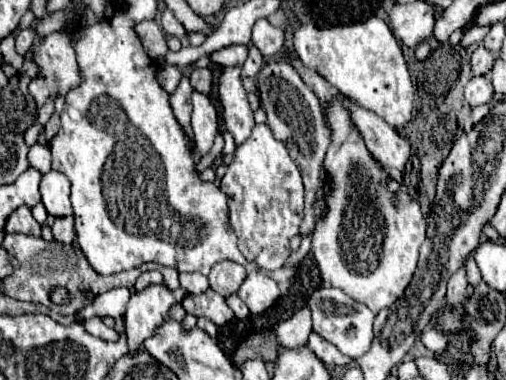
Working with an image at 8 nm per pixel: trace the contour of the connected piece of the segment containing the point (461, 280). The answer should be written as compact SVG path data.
M460 268L450 280L448 280L448 292L446 292L446 304L460 308L466 302L466 268Z

